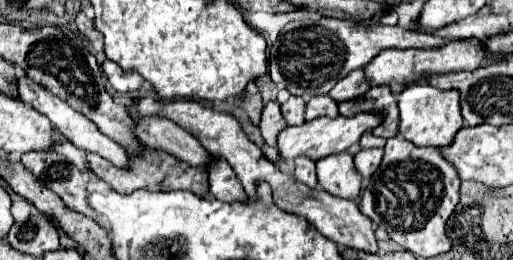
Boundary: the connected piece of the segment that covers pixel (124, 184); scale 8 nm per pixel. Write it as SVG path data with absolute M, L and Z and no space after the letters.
M149 147L141 155L131 155L131 167L127 171L117 169L115 165L111 165L109 161L105 161L99 155L87 153L87 161L89 161L91 169L95 171L95 175L99 175L103 181L107 181L117 193L133 193L137 189L147 189L147 191L175 191L175 189L183 189L183 191L191 191L191 193L195 193L199 197L207 197L209 195L207 171L193 169L193 167L181 163L179 159L175 159L169 153L153 151Z

